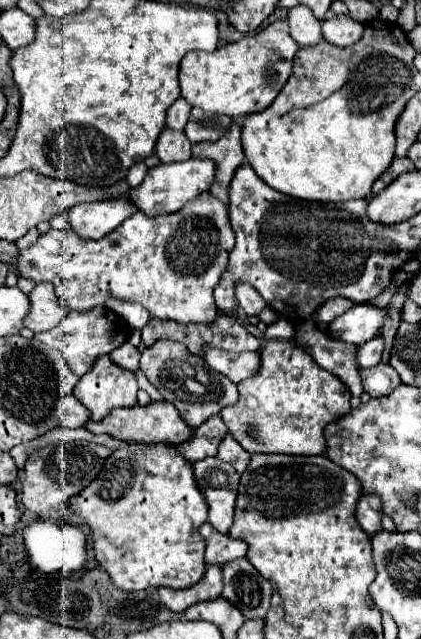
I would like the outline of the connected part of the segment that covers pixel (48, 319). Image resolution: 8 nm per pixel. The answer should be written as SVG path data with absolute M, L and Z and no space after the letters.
M36 284L34 290L28 294L32 302L32 310L24 320L24 326L34 332L44 332L56 328L60 320L68 314L68 308L56 300L56 290L52 284Z

